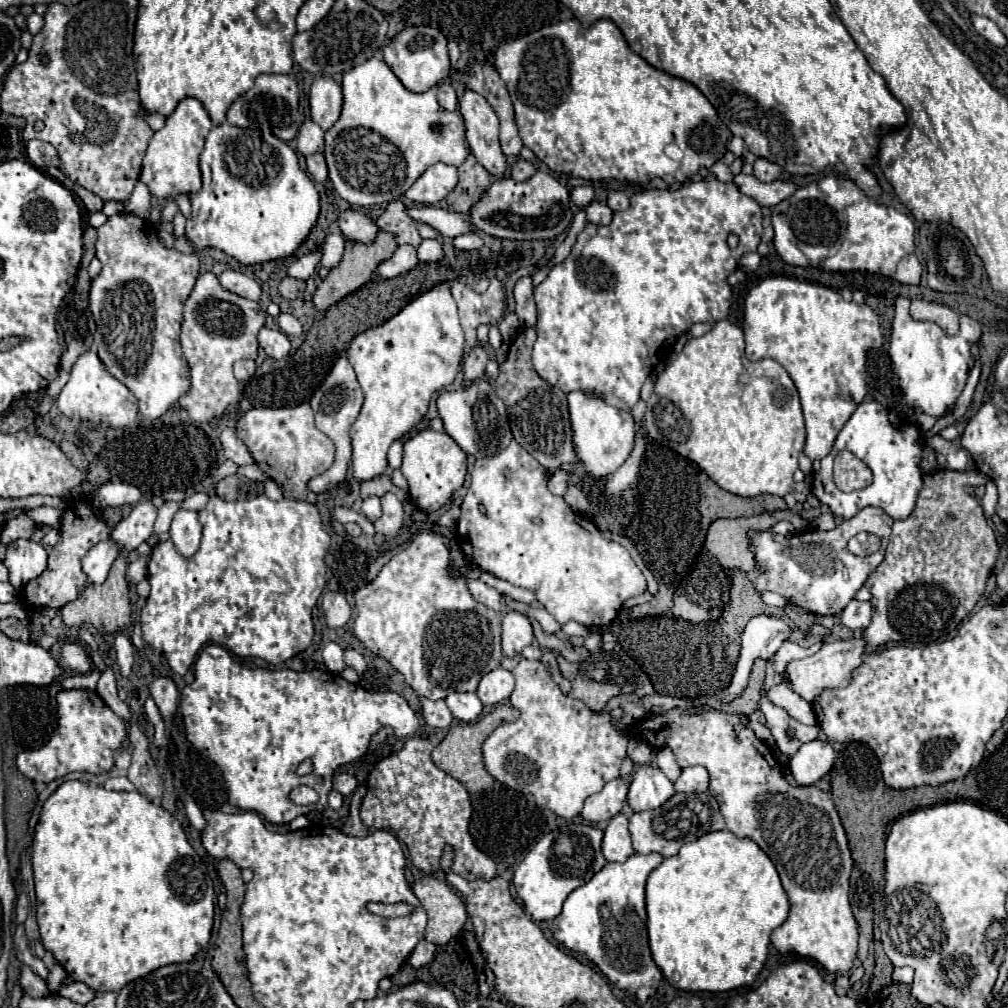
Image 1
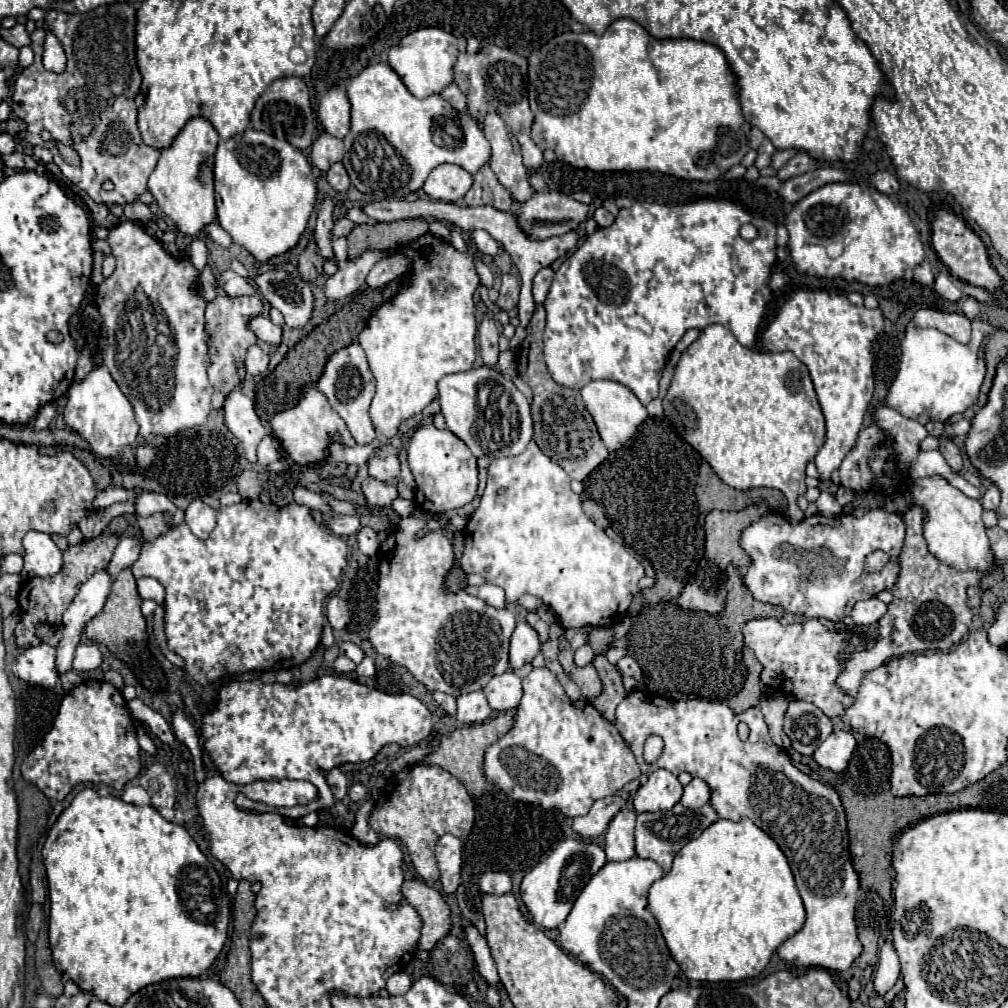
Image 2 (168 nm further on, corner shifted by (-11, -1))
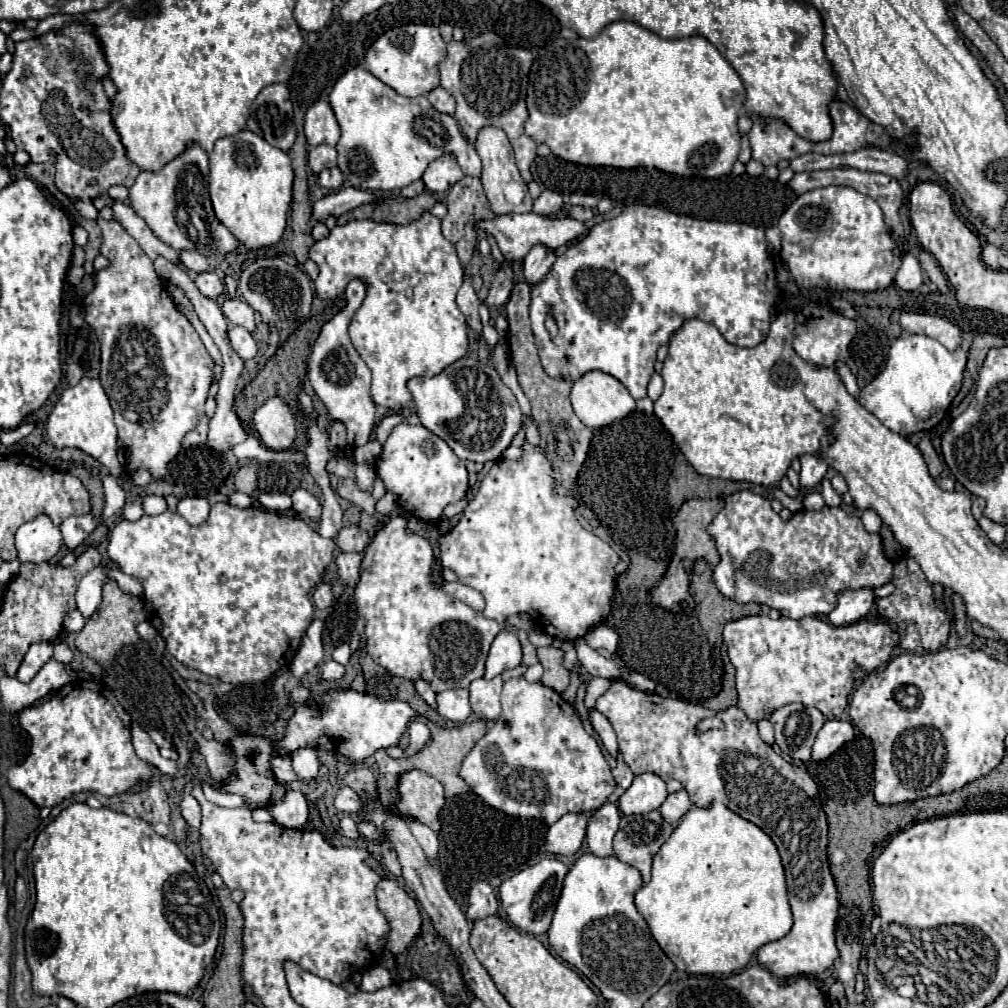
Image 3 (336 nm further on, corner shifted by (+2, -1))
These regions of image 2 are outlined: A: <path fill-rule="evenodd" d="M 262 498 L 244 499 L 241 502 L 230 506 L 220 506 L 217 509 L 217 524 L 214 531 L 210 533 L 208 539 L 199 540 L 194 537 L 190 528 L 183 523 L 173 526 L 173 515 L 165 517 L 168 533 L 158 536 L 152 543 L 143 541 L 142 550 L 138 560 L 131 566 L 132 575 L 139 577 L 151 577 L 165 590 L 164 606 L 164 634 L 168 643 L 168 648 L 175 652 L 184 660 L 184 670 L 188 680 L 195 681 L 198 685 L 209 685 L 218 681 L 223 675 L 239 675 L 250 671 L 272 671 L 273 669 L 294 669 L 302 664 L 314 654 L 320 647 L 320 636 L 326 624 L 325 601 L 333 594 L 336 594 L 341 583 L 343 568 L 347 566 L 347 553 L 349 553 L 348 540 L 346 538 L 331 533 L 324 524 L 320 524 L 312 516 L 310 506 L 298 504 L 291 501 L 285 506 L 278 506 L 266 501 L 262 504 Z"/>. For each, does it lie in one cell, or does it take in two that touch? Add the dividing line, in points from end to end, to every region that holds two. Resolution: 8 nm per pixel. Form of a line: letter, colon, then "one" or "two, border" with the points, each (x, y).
A: one

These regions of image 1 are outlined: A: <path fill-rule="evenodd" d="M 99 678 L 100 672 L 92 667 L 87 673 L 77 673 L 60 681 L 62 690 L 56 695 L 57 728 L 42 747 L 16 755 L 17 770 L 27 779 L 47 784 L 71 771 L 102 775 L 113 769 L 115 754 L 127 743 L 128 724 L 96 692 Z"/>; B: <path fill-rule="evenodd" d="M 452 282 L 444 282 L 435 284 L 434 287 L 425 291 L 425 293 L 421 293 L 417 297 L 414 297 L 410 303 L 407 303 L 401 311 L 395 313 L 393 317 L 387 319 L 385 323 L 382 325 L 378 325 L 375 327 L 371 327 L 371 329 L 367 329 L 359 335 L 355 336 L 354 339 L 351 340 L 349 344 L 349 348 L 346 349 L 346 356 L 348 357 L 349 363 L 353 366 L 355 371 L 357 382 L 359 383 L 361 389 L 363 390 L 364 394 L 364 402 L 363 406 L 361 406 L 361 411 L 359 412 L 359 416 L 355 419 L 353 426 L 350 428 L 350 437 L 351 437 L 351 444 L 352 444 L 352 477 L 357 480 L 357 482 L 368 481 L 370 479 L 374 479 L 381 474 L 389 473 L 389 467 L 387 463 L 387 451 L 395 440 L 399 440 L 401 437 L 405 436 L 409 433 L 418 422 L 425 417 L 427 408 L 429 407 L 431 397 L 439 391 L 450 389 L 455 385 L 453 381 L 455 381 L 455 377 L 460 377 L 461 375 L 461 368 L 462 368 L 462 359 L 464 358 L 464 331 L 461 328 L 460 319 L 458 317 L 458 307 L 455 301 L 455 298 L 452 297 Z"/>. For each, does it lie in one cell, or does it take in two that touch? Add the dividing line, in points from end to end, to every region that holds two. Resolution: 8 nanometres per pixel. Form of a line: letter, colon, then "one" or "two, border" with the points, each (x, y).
A: two, border (62, 688), (79, 688), (95, 690)
B: one

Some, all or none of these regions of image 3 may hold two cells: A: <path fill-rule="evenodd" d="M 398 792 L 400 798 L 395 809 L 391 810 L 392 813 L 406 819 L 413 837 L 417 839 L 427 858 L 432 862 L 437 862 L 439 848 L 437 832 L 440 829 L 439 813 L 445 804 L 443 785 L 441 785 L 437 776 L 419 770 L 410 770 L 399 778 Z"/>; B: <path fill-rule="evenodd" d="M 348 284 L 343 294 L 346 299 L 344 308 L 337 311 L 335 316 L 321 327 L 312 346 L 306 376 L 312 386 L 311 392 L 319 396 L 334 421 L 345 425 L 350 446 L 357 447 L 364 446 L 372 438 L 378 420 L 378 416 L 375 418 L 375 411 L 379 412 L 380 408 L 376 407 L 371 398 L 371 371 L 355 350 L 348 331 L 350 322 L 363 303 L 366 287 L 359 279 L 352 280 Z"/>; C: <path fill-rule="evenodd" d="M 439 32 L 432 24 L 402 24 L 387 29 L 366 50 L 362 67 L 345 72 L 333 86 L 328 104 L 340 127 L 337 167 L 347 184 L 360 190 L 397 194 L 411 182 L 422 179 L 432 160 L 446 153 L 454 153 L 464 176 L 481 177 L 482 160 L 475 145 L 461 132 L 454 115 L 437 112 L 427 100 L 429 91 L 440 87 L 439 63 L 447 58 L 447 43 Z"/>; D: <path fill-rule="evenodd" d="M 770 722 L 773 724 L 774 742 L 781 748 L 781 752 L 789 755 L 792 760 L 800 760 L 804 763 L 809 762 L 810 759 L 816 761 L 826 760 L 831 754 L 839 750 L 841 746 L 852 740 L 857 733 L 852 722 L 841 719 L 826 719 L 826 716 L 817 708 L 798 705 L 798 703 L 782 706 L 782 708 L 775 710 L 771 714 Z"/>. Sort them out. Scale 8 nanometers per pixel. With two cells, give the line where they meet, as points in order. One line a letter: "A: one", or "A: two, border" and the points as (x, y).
A: two, border (405, 818), (407, 816), (416, 817), (436, 832)
B: one
C: two, border (361, 67), (370, 71), (402, 95), (409, 97), (425, 95)
D: two, border (826, 719), (813, 740), (811, 747), (812, 758)

